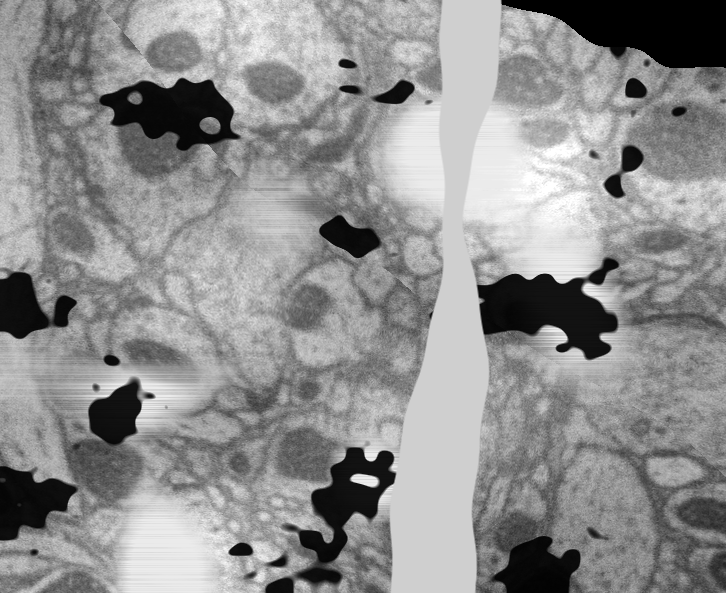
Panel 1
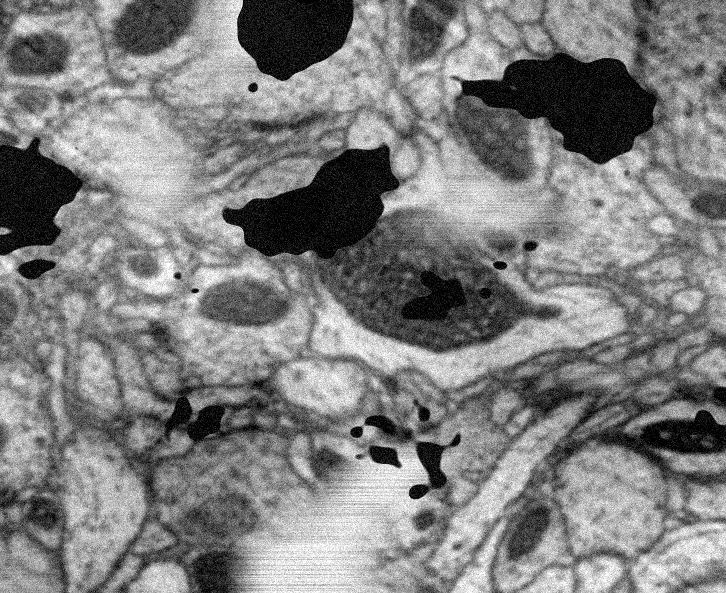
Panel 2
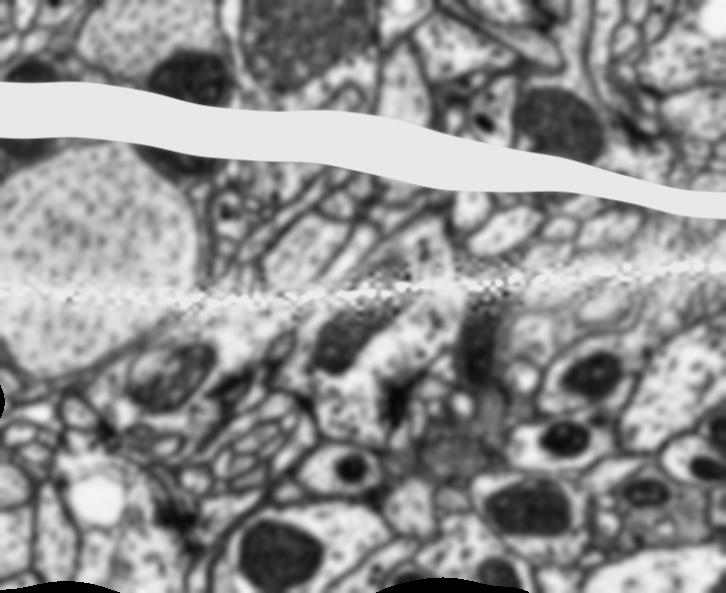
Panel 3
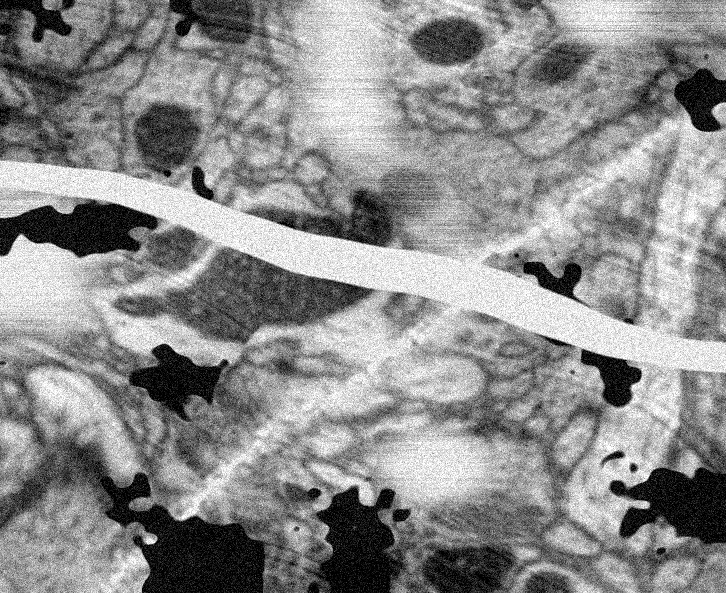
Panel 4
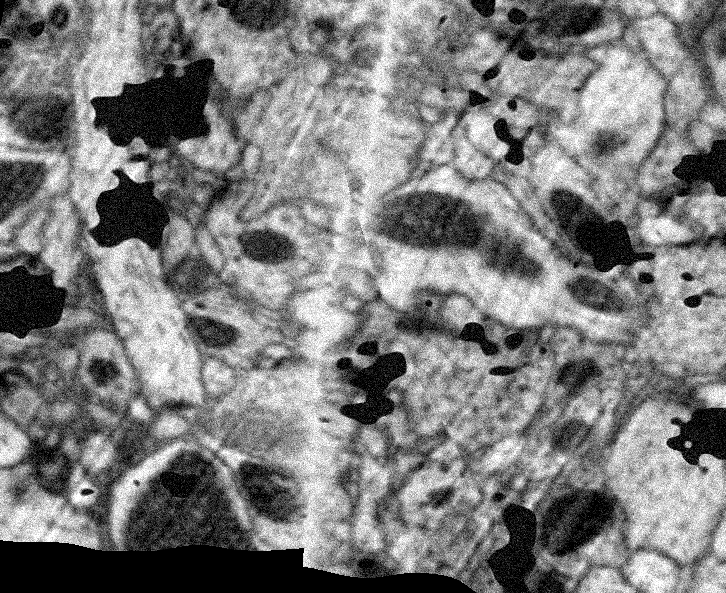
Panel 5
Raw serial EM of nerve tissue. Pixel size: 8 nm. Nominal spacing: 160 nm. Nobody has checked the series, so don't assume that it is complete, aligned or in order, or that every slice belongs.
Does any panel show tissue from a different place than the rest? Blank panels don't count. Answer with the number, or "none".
3

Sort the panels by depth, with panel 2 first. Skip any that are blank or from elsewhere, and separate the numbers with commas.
2, 4, 5, 1

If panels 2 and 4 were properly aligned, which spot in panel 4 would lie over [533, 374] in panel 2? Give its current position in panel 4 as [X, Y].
[129, 362]

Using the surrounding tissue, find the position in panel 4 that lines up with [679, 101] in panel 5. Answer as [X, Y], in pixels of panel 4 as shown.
[102, 114]

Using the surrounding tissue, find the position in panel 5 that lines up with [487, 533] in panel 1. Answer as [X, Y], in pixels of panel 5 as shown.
[536, 436]

